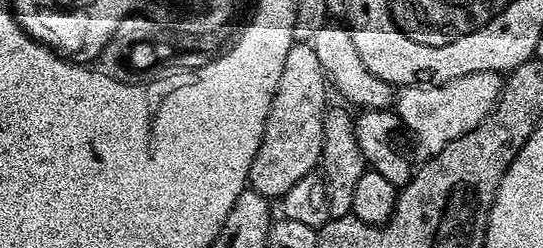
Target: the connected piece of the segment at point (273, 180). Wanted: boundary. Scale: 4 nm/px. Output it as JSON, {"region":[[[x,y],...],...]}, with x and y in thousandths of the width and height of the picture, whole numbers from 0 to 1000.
{"region":[[[571,169],[538,177],[532,218],[525,218],[525,266],[517,266],[517,315],[510,331],[510,363],[503,379],[503,411],[495,444],[495,476],[488,492],[488,540],[473,621],[466,637],[466,669],[459,669],[455,722],[460,770],[494,798],[519,798],[529,770],[540,762],[554,718],[578,698],[595,641],[595,464],[600,460],[606,343],[602,302],[591,282],[591,250],[584,218],[576,218]]]}

